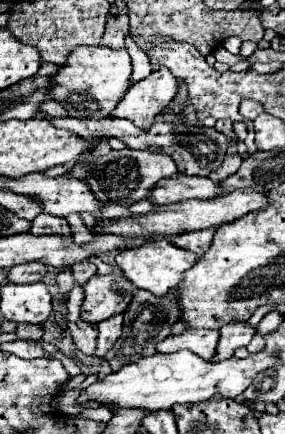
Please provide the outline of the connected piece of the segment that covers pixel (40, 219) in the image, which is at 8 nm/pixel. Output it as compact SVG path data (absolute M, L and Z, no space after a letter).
M41 212L31 226L31 232L35 234L47 234L47 232L69 232L69 222L65 218L57 218L57 216L49 216L45 212Z

